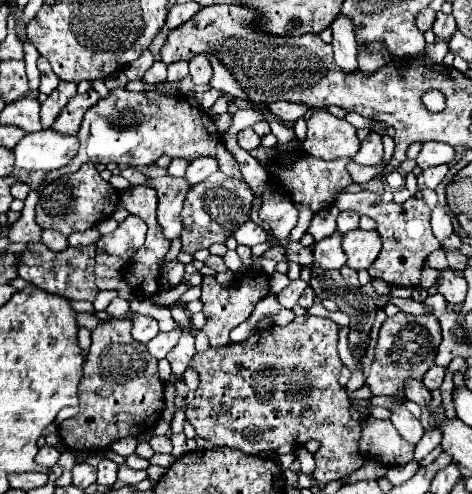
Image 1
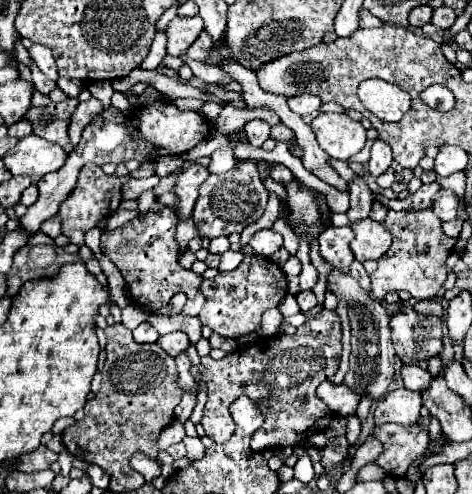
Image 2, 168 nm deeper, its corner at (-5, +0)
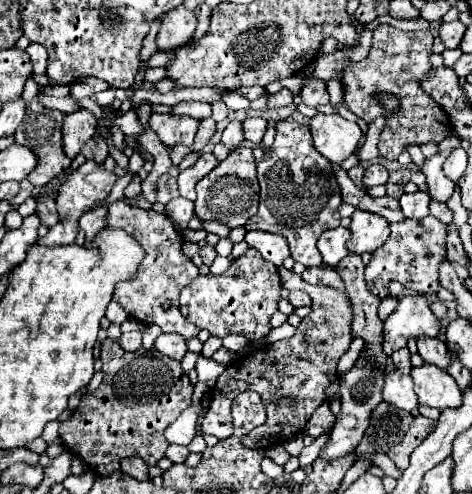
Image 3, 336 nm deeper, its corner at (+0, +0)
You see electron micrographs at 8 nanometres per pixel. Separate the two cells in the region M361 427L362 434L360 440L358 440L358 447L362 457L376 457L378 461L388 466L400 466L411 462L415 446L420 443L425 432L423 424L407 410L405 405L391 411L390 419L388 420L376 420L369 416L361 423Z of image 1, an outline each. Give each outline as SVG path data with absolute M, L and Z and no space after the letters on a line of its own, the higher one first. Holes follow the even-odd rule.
M405 405L391 411L390 419L394 428L407 443L413 444L413 446L420 443L425 432L423 424L407 410Z
M369 416L361 423L361 427L358 447L362 457L376 457L388 466L400 466L413 459L415 446L401 437L391 419L376 420Z

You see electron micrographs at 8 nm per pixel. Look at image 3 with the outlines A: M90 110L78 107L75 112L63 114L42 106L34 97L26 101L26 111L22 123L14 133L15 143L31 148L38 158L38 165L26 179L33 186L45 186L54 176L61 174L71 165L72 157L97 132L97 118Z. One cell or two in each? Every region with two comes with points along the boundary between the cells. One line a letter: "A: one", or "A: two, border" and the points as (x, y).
A: two, border (65, 114), (61, 124), (61, 141), (64, 151), (71, 157)

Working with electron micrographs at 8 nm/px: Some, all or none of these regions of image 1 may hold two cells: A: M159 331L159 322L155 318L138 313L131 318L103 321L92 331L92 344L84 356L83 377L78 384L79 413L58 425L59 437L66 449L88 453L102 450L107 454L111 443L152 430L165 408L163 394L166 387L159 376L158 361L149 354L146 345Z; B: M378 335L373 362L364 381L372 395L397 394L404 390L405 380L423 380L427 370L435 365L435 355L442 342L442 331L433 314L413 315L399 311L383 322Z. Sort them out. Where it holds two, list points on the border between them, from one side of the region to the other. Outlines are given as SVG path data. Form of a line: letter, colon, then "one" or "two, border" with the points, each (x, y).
A: two, border (130, 318), (130, 334), (145, 345)
B: one

